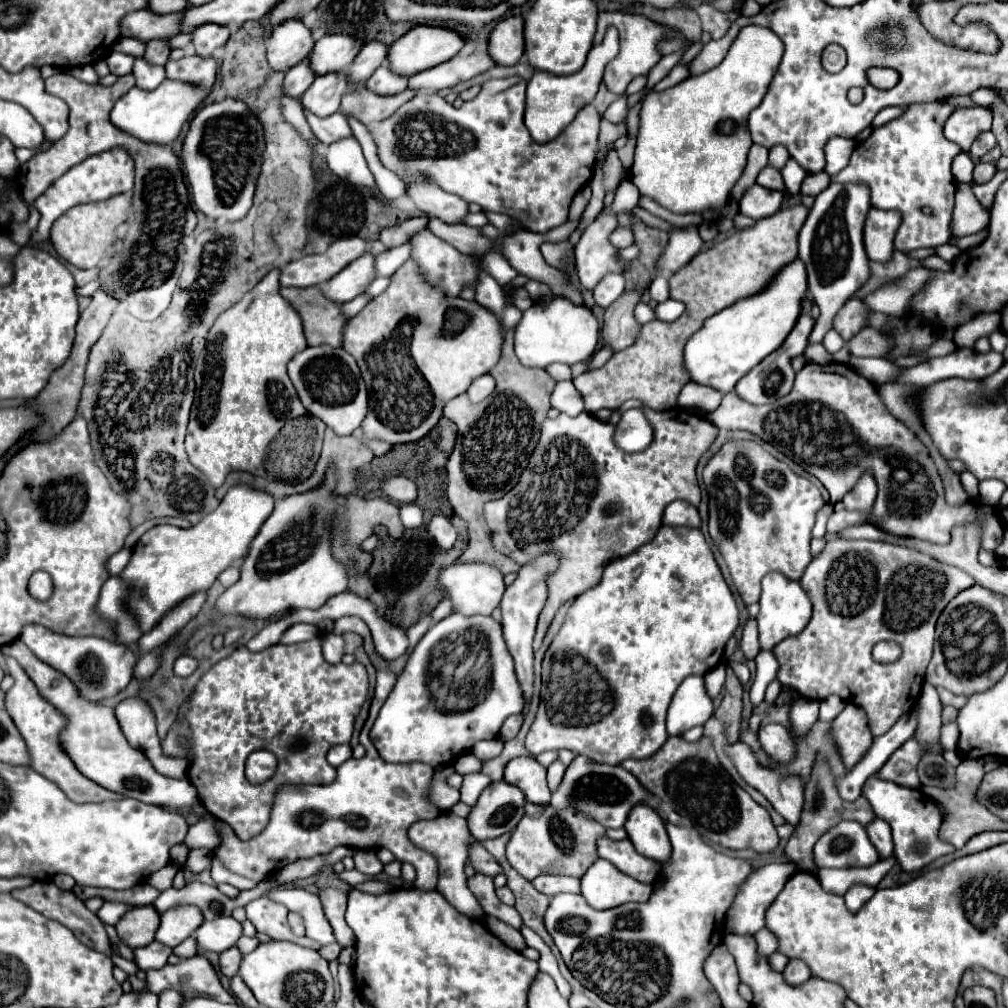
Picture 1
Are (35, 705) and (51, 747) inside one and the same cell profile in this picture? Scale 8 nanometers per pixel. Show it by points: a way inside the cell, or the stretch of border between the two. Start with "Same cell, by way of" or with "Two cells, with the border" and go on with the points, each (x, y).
Same cell, by way of (31, 719), (38, 731), (40, 743)

